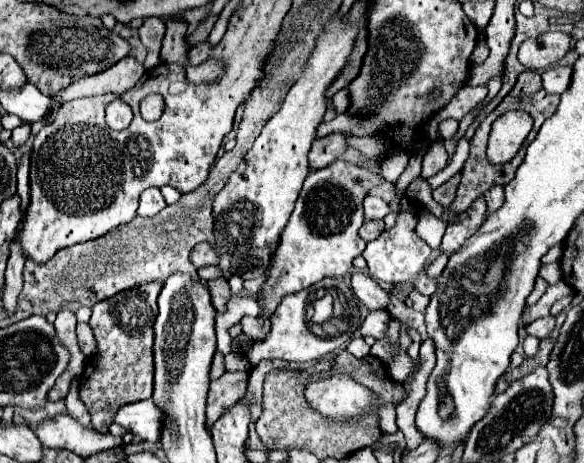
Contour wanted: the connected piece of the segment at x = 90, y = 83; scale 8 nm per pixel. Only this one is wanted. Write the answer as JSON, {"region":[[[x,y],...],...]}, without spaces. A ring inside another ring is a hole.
{"region":[[[126,56],[116,66],[106,68],[104,72],[98,72],[92,76],[84,76],[74,84],[70,84],[68,88],[62,88],[62,92],[56,94],[54,100],[58,104],[64,104],[82,96],[96,96],[96,94],[108,94],[108,92],[122,94],[130,90],[142,78],[142,74],[144,74],[144,66],[138,64],[132,56]]]}

